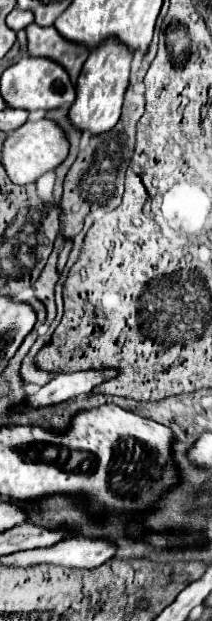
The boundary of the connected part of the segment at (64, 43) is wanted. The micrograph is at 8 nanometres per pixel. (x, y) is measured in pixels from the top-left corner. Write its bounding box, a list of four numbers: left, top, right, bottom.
[26,23,90,85]

